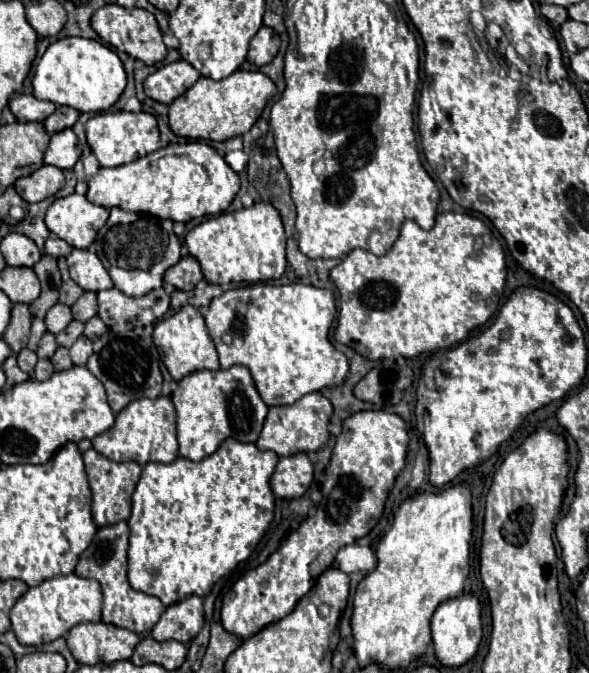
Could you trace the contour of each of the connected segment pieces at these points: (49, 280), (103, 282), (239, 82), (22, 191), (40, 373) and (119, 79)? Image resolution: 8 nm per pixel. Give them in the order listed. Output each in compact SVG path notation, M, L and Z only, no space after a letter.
M42 256L40 262L34 266L34 272L42 284L42 294L36 298L36 302L30 304L32 316L44 320L46 312L58 302L58 290L60 290L60 272L56 266L56 258Z
M74 248L66 260L68 260L68 268L70 268L70 278L82 290L100 292L100 290L112 288L112 278L94 252Z
M236 70L224 80L200 78L192 88L188 88L180 98L176 98L168 108L168 124L176 136L206 142L224 142L246 134L252 124L260 118L266 102L276 94L274 82L262 72Z
M42 166L34 174L18 178L14 188L28 202L40 202L54 196L64 186L64 174L56 166Z
M38 360L36 370L34 370L34 378L36 380L48 380L54 374L54 368L50 364L50 360Z
M62 38L48 46L40 58L34 78L34 96L54 102L56 106L72 106L78 112L104 112L116 104L126 88L126 72L118 54L96 40Z

